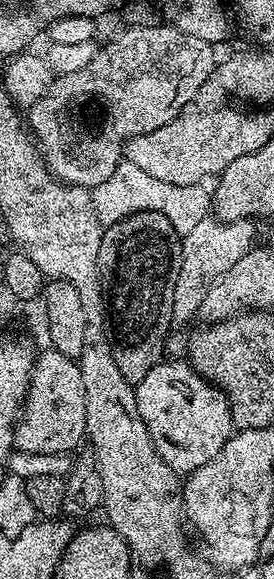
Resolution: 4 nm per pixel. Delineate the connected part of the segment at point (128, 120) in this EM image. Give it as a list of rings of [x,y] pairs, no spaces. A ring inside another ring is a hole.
[[[162,22],[150,28],[126,27],[124,31],[114,44],[102,47],[97,56],[83,66],[83,70],[57,76],[45,97],[28,109],[29,130],[45,158],[45,165],[65,184],[92,190],[99,186],[99,182],[107,182],[123,162],[125,145],[137,136],[159,130],[159,126],[167,126],[167,122],[176,118],[193,101],[199,88],[213,73],[214,45],[173,27],[172,23]]]

